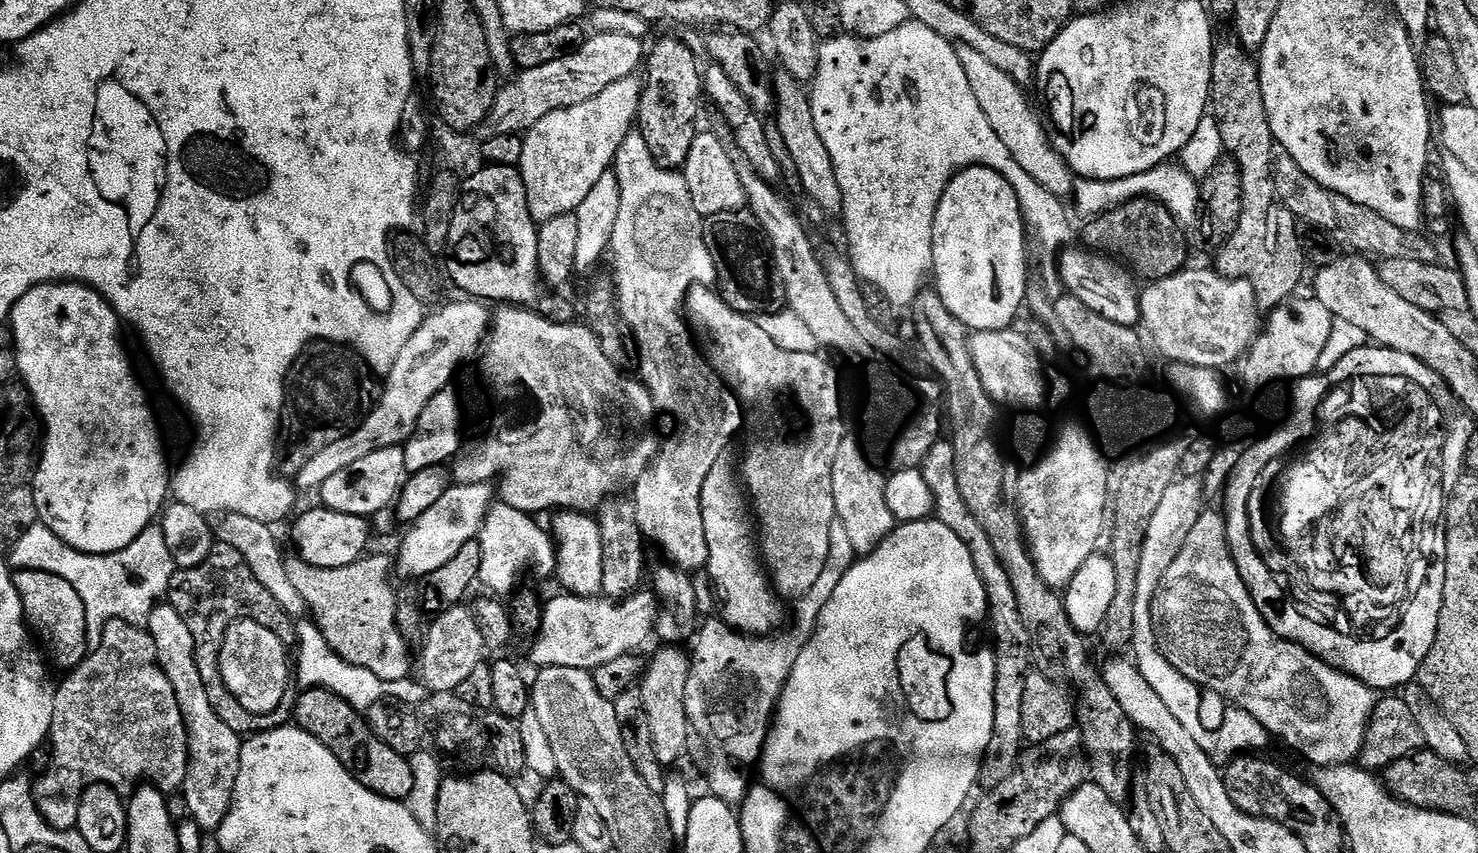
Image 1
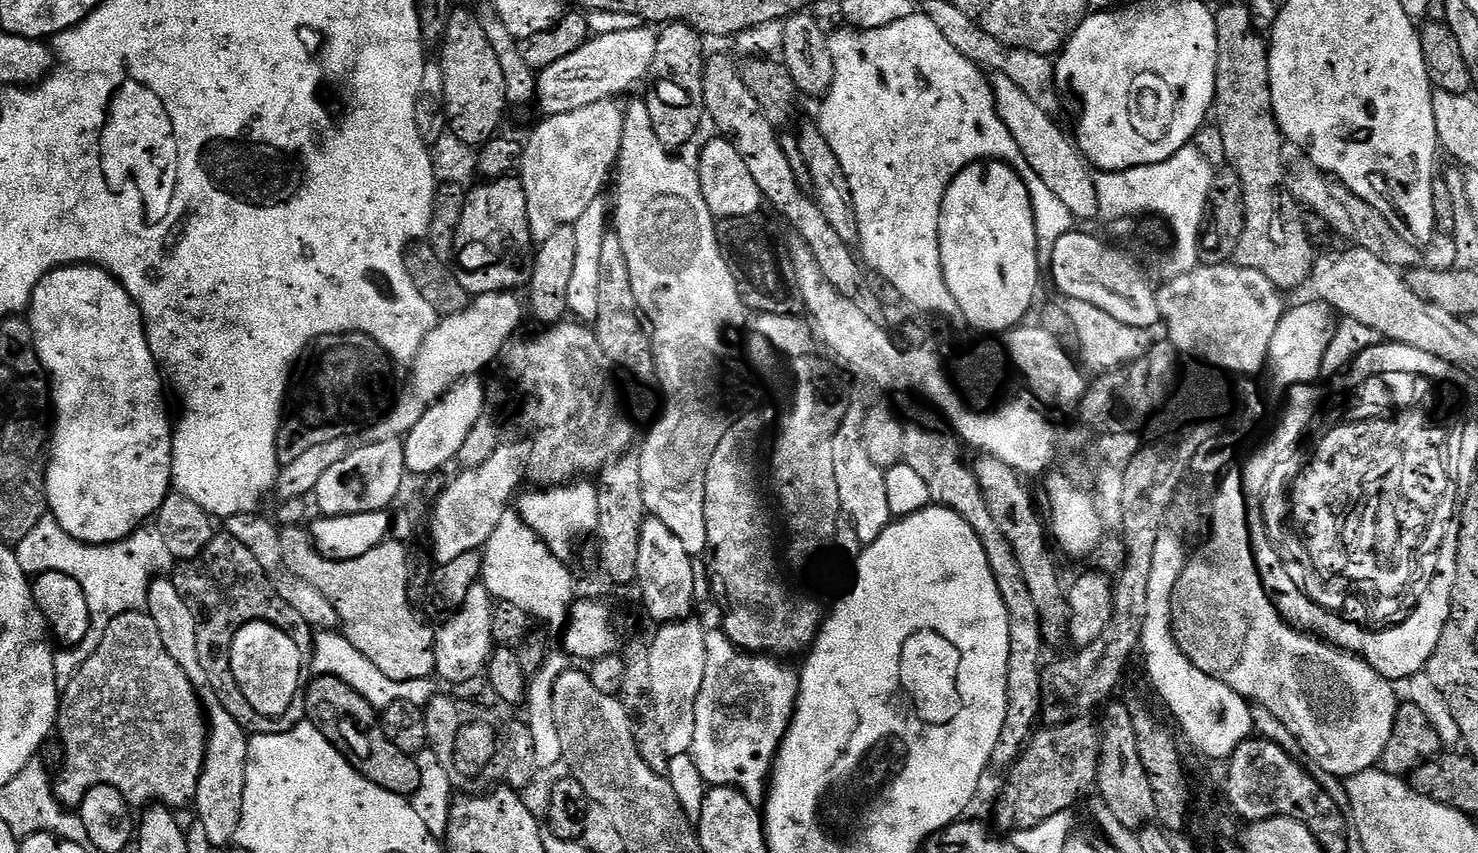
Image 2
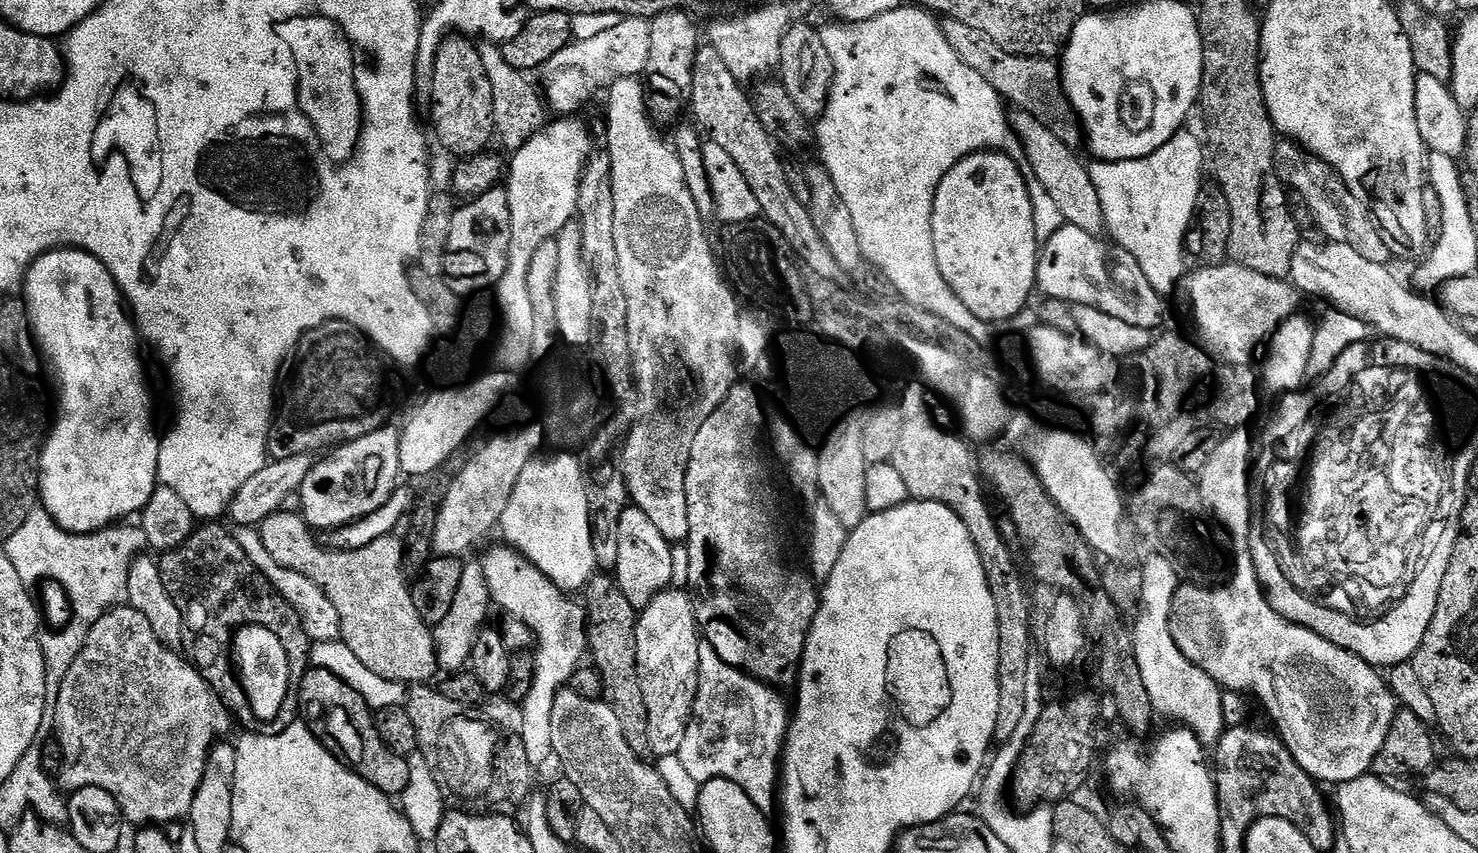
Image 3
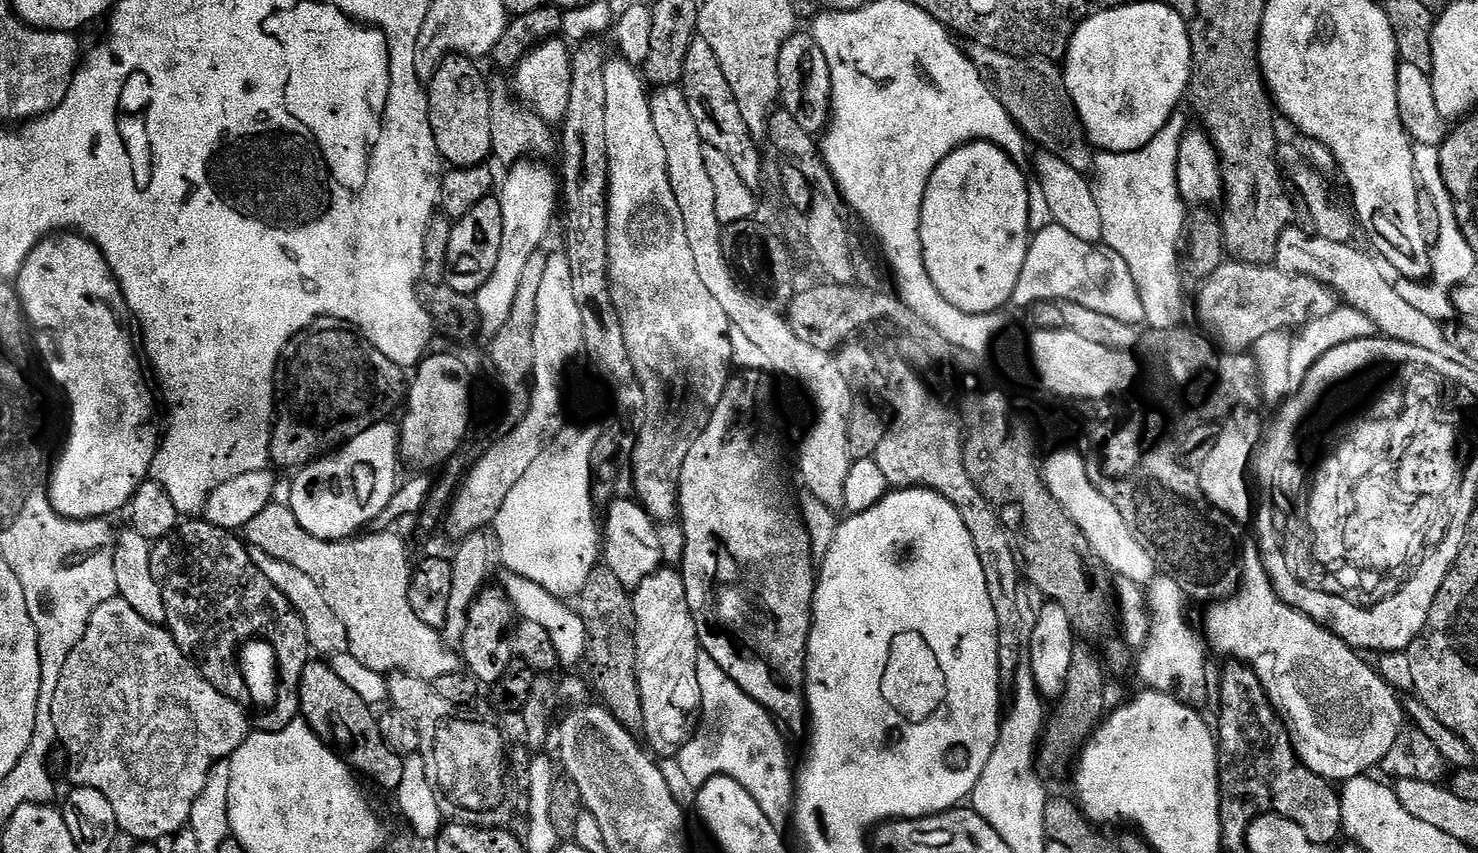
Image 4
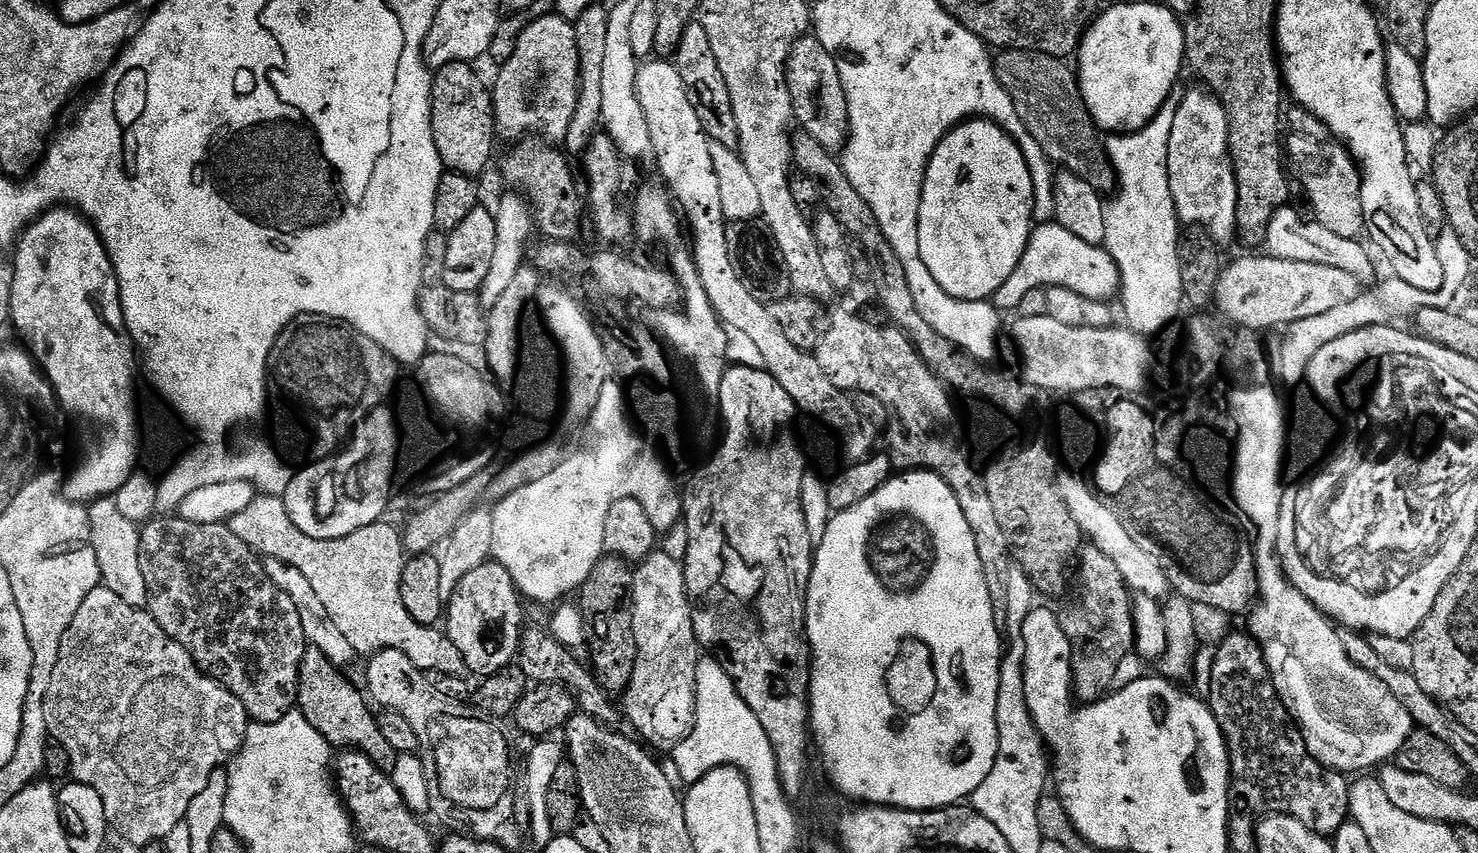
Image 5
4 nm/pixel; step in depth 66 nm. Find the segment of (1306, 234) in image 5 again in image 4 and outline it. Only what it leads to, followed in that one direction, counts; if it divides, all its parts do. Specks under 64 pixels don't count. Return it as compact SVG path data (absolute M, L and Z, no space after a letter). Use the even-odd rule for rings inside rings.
M1289 226L1278 238L1275 267L1284 272L1298 272L1301 276L1313 276L1336 291L1337 297L1350 308L1356 308L1389 339L1402 340L1412 346L1422 346L1424 350L1434 350L1434 354L1445 354L1450 340L1444 337L1441 321L1428 317L1419 309L1414 309L1396 293L1394 283L1387 280L1376 269L1376 264L1364 252L1359 252L1352 244L1330 242L1315 234L1300 236L1296 226Z

